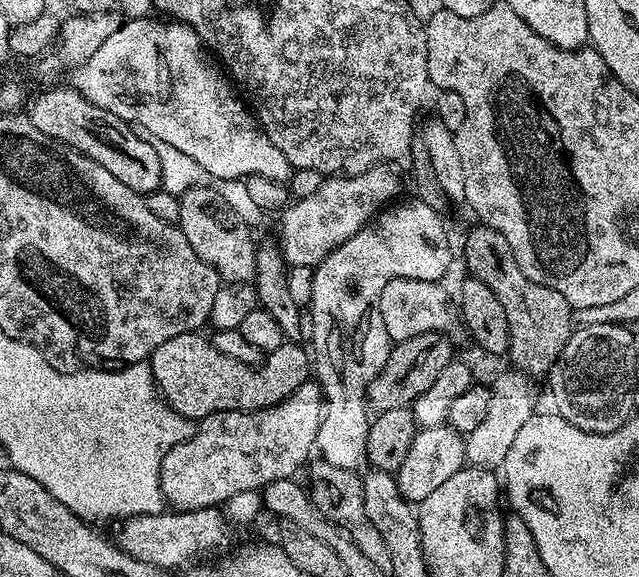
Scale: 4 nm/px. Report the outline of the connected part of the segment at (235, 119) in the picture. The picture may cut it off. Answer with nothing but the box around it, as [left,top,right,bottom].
[70,16,294,183]

